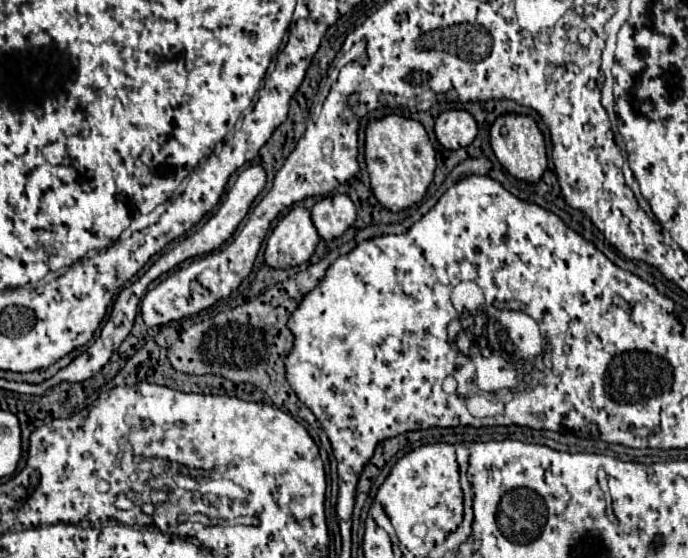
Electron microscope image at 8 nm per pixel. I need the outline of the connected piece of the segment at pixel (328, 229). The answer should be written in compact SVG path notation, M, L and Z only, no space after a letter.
M332 194L318 200L312 210L312 222L324 240L342 236L356 220L356 206L346 194Z

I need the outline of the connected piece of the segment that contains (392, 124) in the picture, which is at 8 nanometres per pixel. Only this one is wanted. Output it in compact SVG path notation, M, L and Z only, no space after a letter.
M388 114L384 118L370 120L366 126L364 162L370 174L370 184L378 202L394 212L404 210L424 198L436 168L436 152L428 138L428 132L418 120Z

